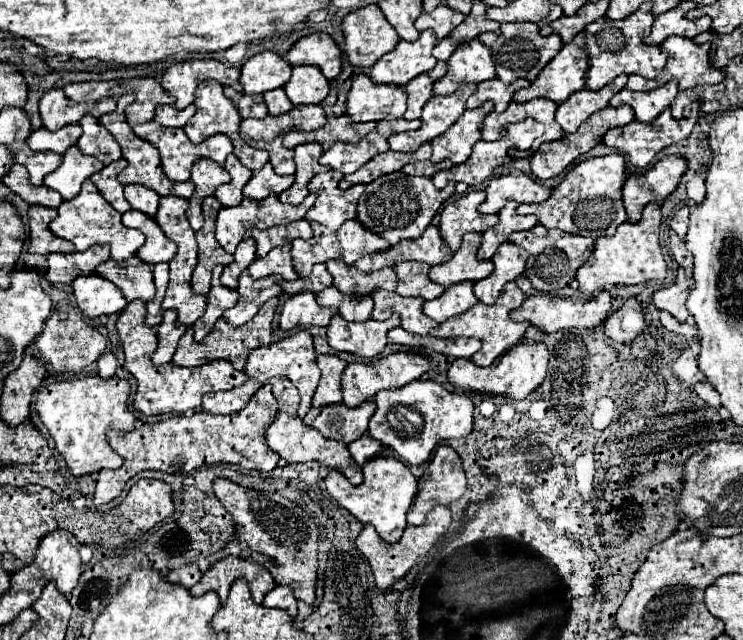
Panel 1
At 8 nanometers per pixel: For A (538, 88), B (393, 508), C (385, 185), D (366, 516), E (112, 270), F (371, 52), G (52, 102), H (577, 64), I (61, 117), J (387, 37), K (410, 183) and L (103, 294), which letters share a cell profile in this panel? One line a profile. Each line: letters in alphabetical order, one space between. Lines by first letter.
A H
B D
C K
E
F J
G I
L

